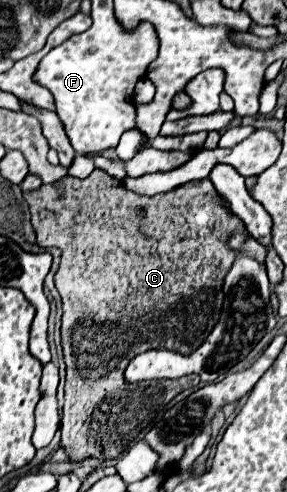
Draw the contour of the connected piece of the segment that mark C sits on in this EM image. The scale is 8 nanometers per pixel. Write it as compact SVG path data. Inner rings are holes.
M94 170L88 178L74 178L74 176L64 176L62 180L58 180L56 184L44 184L34 192L24 192L24 200L30 206L30 214L32 214L32 226L36 230L38 236L38 244L40 246L58 246L62 250L62 262L60 268L54 276L56 282L56 290L62 296L62 350L64 350L64 360L66 360L66 396L64 396L64 408L62 408L62 436L64 436L64 452L68 454L68 458L72 462L84 460L84 458L104 458L104 460L112 460L118 458L136 438L142 430L148 428L150 420L154 418L156 410L162 406L162 402L170 402L176 394L180 394L186 388L198 386L200 376L198 374L190 374L184 378L176 378L176 380L148 380L148 382L138 382L138 384L128 384L124 380L124 370L128 366L128 362L138 356L144 350L172 350L178 354L192 354L196 348L200 348L204 344L204 340L208 338L208 334L212 332L212 328L216 326L216 322L220 320L222 314L222 302L224 302L224 292L222 292L222 284L226 274L232 268L232 262L238 256L250 256L254 260L258 260L262 266L266 262L268 256L268 248L264 244L260 244L256 238L252 238L250 234L246 236L244 244L240 250L232 250L228 246L228 240L232 236L232 232L246 232L246 224L232 214L232 210L222 202L220 194L216 192L216 188L212 186L210 178L202 178L202 180L192 180L188 184L176 186L174 190L166 192L166 194L156 194L156 196L140 196L136 192L130 192L124 188L124 184L110 176L104 170ZM136 206L144 208L144 216L136 216Z

